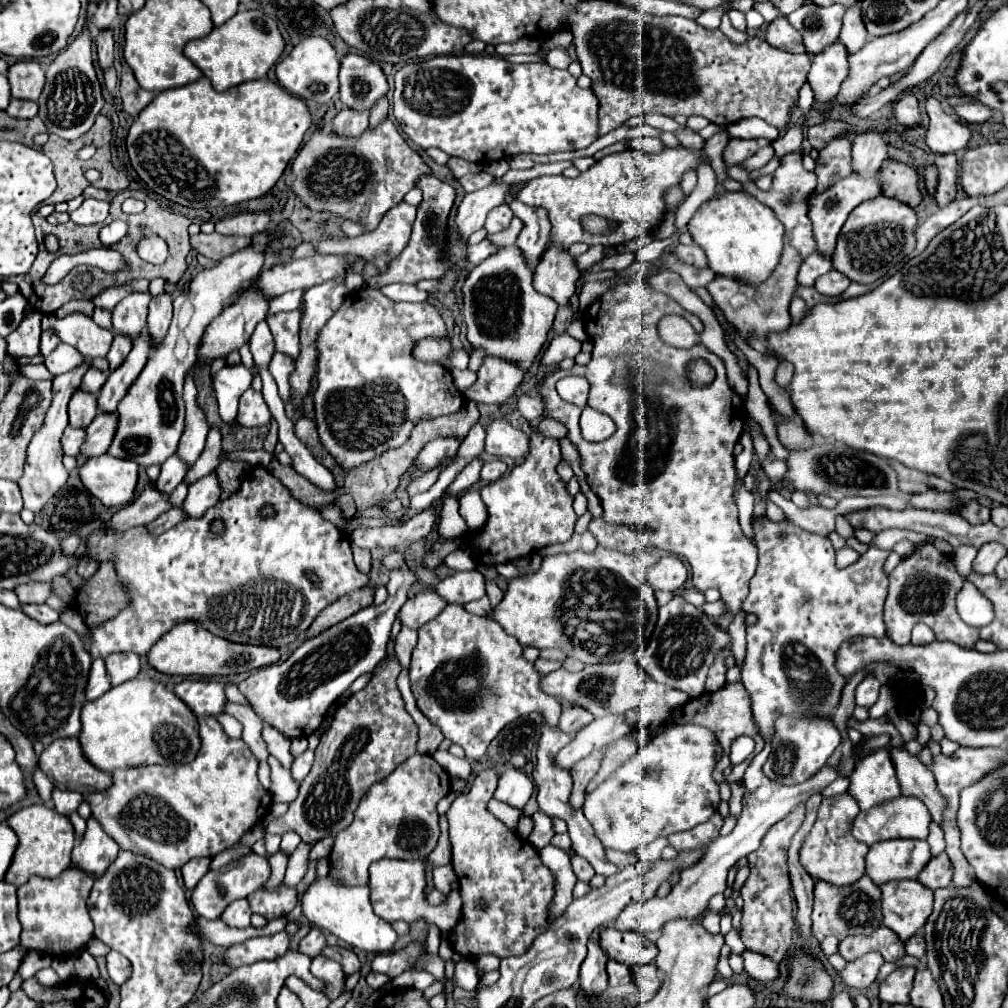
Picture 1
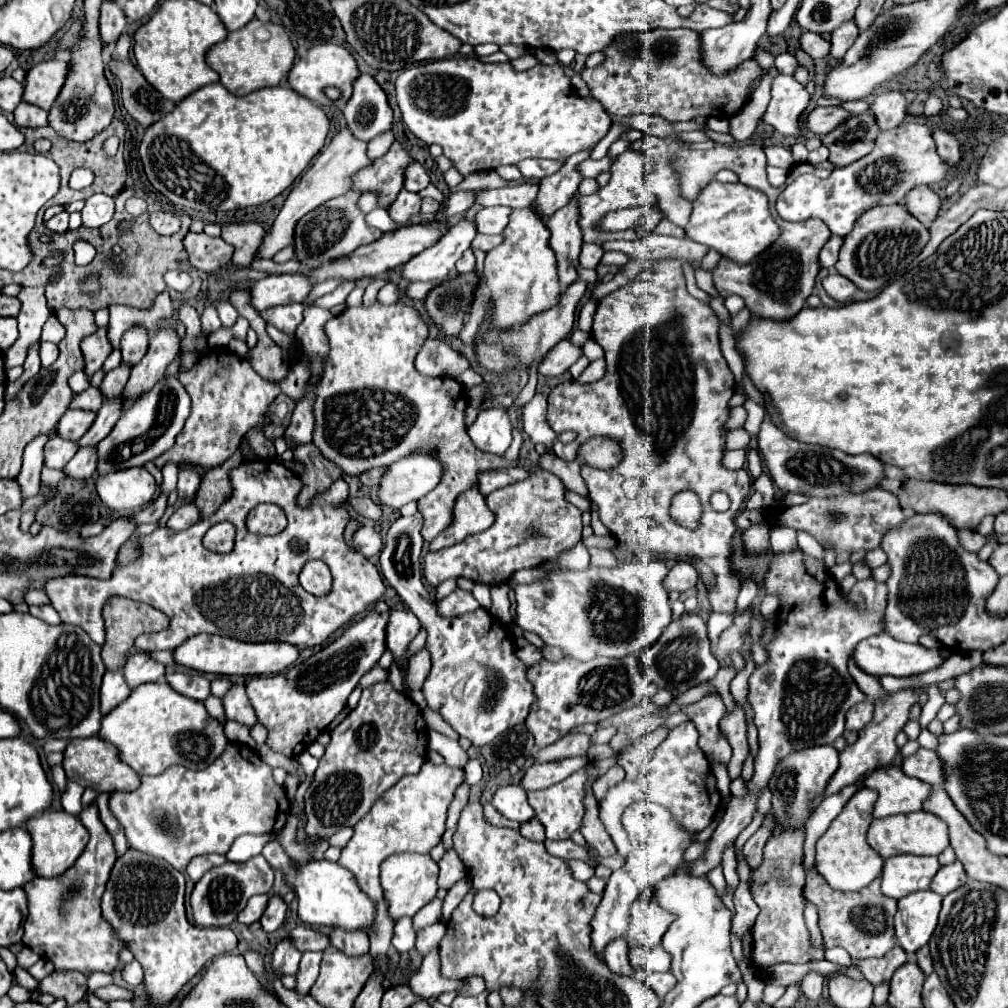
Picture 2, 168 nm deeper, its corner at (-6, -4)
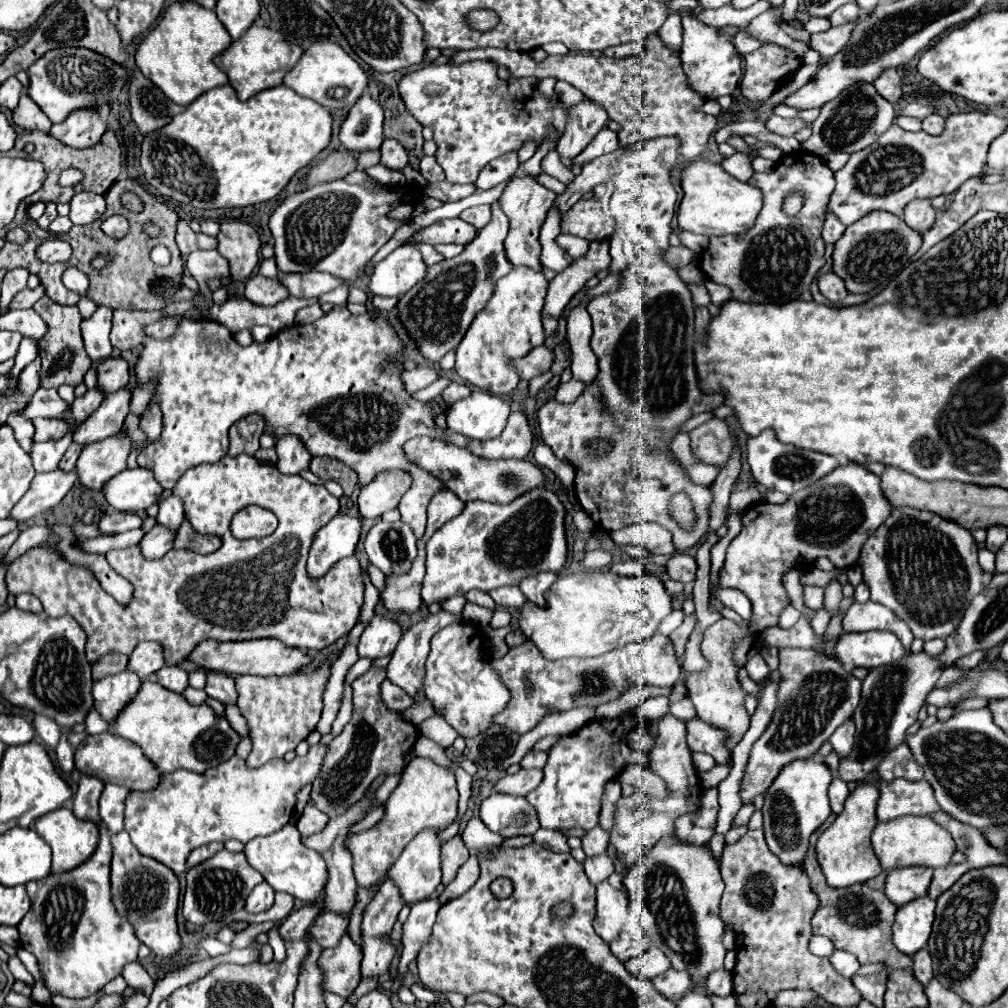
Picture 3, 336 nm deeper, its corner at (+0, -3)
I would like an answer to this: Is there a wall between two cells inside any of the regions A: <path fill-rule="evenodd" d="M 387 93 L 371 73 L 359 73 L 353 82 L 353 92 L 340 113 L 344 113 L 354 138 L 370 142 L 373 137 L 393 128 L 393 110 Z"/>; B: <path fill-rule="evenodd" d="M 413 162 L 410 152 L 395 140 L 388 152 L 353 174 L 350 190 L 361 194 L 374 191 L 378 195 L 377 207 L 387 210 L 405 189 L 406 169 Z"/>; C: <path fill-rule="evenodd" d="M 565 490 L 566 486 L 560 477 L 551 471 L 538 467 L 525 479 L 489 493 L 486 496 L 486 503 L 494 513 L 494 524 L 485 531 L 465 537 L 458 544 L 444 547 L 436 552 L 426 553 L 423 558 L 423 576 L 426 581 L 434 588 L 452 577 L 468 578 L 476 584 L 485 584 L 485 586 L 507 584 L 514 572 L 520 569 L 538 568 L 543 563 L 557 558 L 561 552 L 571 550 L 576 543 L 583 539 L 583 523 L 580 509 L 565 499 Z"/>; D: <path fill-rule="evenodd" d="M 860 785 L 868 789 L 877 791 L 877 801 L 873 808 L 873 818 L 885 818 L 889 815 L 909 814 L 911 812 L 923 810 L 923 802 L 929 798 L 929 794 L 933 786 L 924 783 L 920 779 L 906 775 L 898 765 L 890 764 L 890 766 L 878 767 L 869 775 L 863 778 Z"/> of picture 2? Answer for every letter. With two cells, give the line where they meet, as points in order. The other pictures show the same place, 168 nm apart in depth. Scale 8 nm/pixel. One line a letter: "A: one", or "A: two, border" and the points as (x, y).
A: one
B: one
C: one
D: one

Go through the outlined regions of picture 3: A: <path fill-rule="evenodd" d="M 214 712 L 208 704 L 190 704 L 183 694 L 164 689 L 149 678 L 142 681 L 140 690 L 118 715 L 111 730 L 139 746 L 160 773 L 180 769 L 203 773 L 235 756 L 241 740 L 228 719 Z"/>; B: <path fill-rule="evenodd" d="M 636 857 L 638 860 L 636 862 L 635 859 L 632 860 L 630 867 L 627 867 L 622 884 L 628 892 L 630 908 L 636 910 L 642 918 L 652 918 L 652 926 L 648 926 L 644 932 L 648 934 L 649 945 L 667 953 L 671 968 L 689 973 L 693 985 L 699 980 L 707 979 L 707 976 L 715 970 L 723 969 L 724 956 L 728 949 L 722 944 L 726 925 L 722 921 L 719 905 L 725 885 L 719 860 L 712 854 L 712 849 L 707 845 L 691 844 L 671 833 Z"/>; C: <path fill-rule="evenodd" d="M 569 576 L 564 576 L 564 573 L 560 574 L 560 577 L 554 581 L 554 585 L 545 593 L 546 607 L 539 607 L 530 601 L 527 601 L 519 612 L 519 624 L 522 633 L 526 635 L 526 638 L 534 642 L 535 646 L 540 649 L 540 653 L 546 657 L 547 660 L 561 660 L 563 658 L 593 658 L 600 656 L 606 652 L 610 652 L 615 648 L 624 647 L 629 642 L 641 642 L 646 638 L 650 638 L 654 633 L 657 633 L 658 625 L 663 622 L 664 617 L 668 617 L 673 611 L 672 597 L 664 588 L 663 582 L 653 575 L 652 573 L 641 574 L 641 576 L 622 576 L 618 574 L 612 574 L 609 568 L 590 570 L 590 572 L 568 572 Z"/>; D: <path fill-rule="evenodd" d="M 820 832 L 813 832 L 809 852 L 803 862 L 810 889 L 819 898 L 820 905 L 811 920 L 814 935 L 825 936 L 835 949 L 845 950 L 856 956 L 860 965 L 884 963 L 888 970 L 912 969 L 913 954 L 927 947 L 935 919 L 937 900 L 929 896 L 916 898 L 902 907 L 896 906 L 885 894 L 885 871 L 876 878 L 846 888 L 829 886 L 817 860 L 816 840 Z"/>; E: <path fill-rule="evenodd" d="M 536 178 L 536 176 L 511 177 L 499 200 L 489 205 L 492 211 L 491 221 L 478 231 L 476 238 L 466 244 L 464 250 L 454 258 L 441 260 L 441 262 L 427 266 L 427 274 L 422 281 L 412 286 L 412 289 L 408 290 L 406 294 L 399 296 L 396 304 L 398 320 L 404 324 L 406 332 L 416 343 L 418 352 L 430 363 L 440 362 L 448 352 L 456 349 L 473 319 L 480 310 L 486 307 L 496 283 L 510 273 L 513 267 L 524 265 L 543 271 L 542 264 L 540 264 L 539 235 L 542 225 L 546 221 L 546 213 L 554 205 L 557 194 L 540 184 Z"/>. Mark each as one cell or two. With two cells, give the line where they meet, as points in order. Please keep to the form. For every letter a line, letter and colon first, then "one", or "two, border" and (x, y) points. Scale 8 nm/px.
A: one
B: one
C: one
D: two, border (899, 907), (892, 922), (892, 941), (904, 953), (912, 956)
E: two, border (499, 200), (499, 206), (508, 219), (508, 231), (503, 242), (504, 253), (513, 266)

